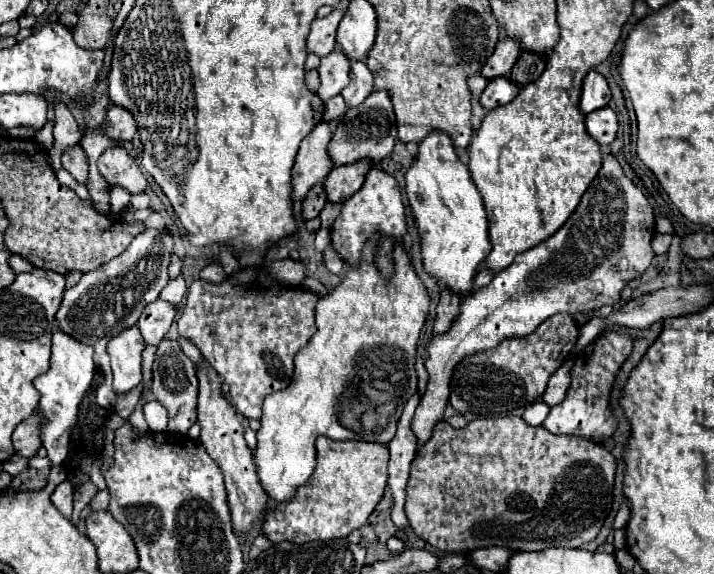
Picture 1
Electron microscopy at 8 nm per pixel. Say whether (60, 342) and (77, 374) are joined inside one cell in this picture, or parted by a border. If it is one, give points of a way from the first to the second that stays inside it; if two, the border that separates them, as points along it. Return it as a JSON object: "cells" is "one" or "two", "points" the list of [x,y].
{"cells":"one","points":[[73,360]]}

